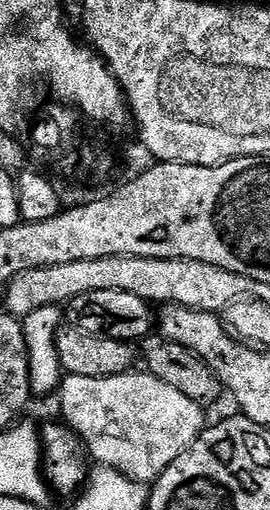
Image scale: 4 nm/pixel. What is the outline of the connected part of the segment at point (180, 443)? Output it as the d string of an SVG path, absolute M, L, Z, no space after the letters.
M134 370L107 378L66 375L61 381L60 396L64 421L80 436L88 455L104 467L114 468L138 482L158 480L163 470L167 470L179 454L186 452L207 427L206 409L202 405L187 398L187 394L179 394L175 386L167 386L167 382L155 378L147 370Z

